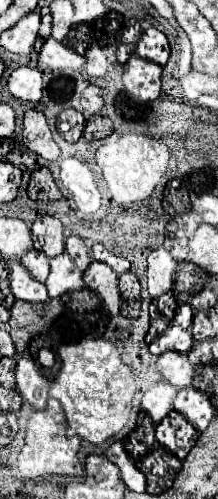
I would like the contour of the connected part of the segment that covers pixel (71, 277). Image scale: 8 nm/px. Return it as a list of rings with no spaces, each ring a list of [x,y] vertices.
[[[68,253],[50,259],[50,275],[46,279],[46,289],[52,299],[82,287],[84,287],[82,271],[76,267],[76,263],[70,259]]]

